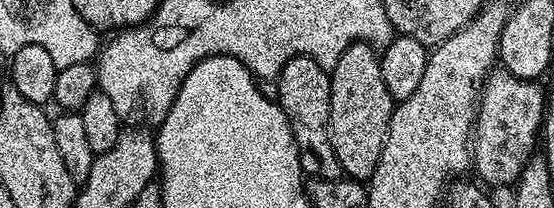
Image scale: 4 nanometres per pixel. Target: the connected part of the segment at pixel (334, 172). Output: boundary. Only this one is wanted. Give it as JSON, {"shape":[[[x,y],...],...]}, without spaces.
{"shape":[[[307,56],[292,58],[282,67],[282,73],[278,76],[277,103],[282,107],[290,129],[294,135],[294,144],[298,147],[303,173],[307,177],[320,180],[341,180],[344,173],[337,161],[336,154],[332,150],[332,142],[328,134],[328,114],[330,113],[330,73],[321,68],[315,60]]]}

